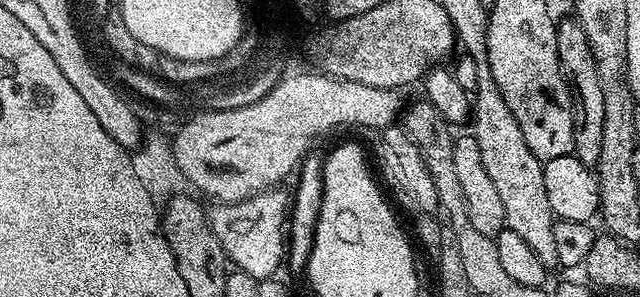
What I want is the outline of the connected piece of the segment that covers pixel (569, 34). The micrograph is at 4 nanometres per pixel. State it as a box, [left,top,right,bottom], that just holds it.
[557,18,603,165]

